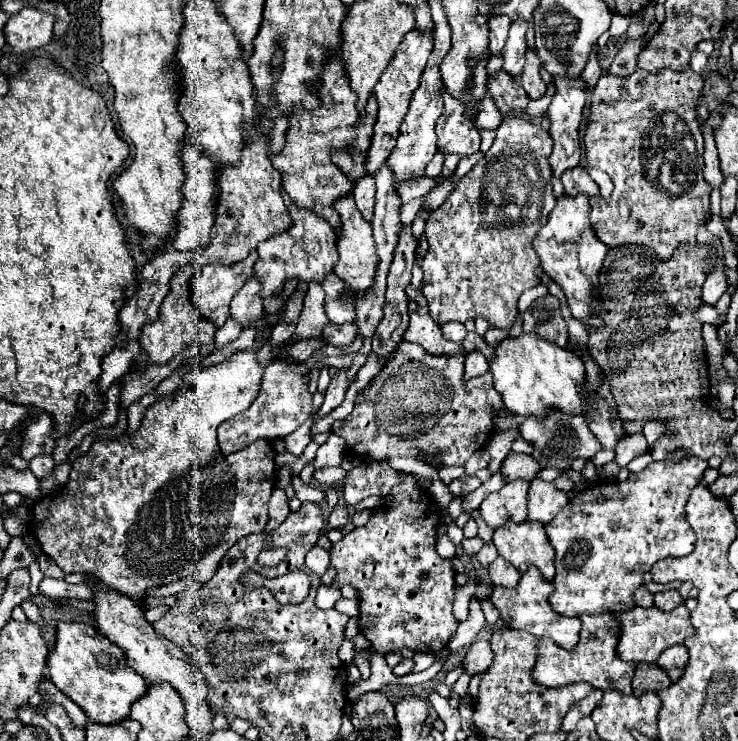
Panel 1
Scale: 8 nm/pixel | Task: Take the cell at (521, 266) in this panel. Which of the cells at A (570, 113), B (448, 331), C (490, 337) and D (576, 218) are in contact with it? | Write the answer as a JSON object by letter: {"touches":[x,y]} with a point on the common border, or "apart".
{"A":{"touches":[551,153]},"B":{"touches":[452,320]},"C":{"touches":[499,328]},"D":{"touches":[537,232]}}

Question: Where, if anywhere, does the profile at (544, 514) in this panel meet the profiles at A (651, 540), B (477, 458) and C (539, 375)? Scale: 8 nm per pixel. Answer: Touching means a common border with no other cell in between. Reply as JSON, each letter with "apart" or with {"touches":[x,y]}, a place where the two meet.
{"A":{"touches":[560,510]},"B":"apart","C":"apart"}

